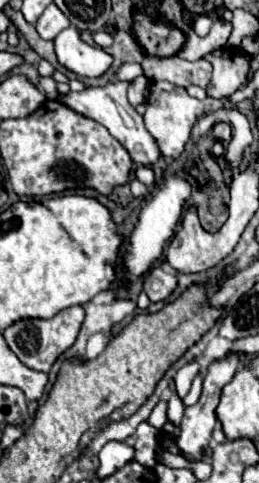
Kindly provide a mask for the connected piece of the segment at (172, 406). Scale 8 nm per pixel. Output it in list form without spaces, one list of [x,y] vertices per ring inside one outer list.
[[[172,396],[170,402],[168,402],[168,422],[174,424],[174,426],[180,426],[180,420],[182,420],[182,414],[184,414],[184,404],[178,396]]]

